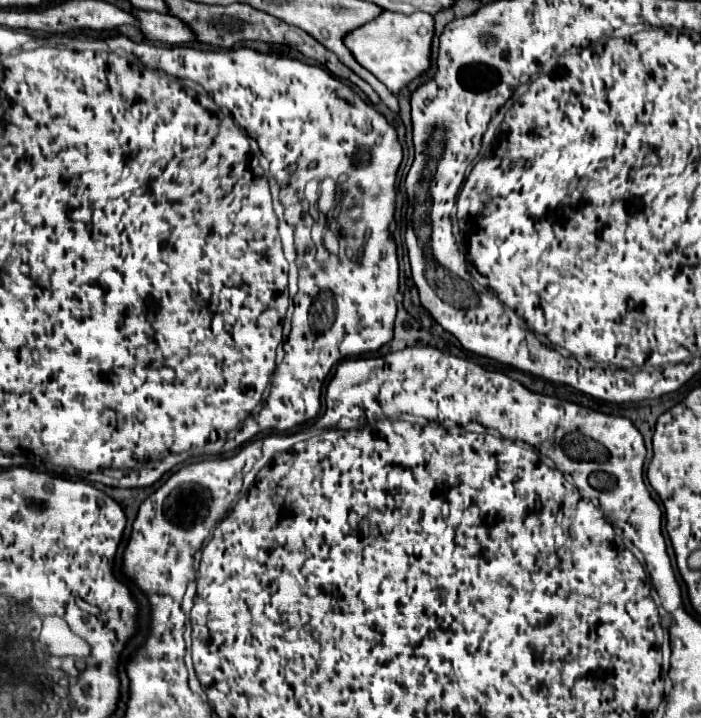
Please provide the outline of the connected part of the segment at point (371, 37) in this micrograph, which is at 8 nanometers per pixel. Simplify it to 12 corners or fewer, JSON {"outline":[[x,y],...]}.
{"outline":[[384,11],[344,39],[394,95],[430,69],[434,17]]}

